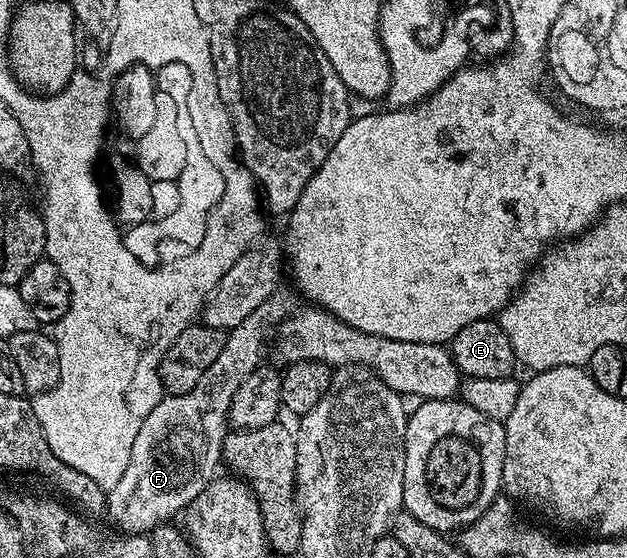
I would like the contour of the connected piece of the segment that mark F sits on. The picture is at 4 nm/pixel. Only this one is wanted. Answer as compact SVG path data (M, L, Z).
M278 294L271 296L268 302L264 302L264 306L248 314L248 318L240 322L240 326L229 329L219 357L204 370L203 377L196 382L192 390L180 395L165 395L161 402L152 408L148 417L144 418L132 444L128 467L124 470L120 482L109 489L106 496L107 519L116 523L119 531L129 535L152 532L157 525L171 521L174 515L185 511L213 480L217 473L216 468L221 465L223 440L228 431L230 408L232 397L236 394L236 386L240 386L240 382L244 382L244 378L248 378L248 374L252 374L252 370L256 370L263 363L262 343L266 340L266 331L285 321L291 311L289 302L281 300L280 297Z

